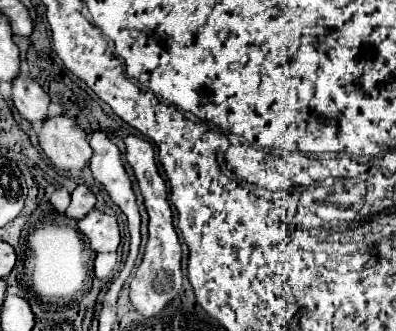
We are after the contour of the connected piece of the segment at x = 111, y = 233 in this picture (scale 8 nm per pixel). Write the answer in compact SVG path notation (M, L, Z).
M93 209L77 223L77 229L95 253L117 251L119 247L119 227L113 215Z

